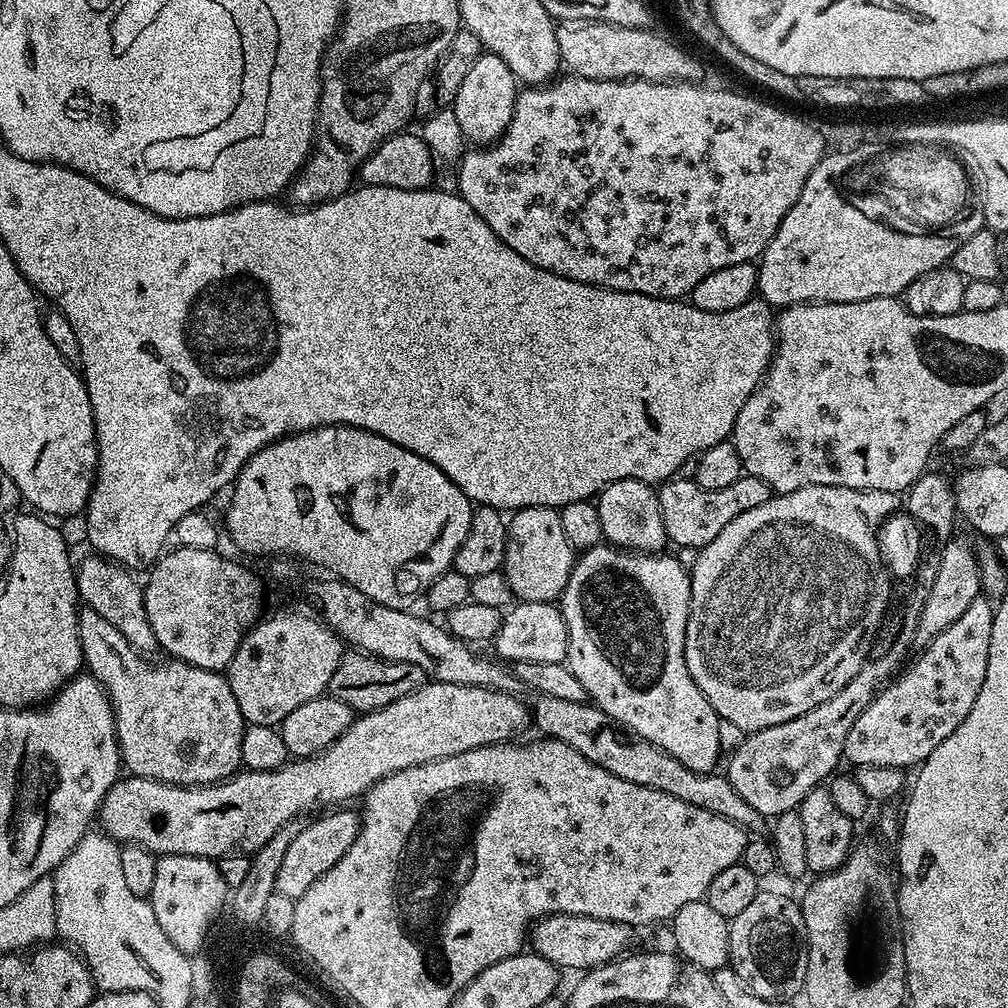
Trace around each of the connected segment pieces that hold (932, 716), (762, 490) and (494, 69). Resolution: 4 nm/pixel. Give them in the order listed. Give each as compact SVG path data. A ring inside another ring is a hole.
M977 598L970 602L966 614L962 614L958 622L946 626L942 634L923 645L922 650L915 653L911 663L891 683L880 688L869 705L862 710L862 714L858 714L857 721L846 735L843 759L847 762L849 760L852 766L869 764L912 770L923 764L924 759L943 740L950 738L950 734L958 730L966 714L970 714L970 706L974 706L974 698L978 698L978 690L982 690L982 682L986 682L986 658L990 654L993 611L991 599Z
M745 474L738 478L738 482L725 486L722 490L706 490L698 486L695 479L672 478L659 485L658 495L662 522L666 526L669 541L677 549L702 549L714 542L714 538L718 538L718 534L722 534L722 530L726 530L726 526L730 526L730 522L734 522L738 514L746 514L746 510L762 506L762 502L766 502L774 493L770 486L766 486L766 482L762 482L762 478Z
M482 54L470 66L470 74L462 78L462 86L458 86L456 99L450 107L457 115L465 141L472 146L495 144L500 135L508 129L514 114L518 81L516 75L502 62L502 58L491 54Z

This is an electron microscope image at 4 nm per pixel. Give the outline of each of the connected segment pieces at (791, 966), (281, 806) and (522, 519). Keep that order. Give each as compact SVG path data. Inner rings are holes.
M761 892L738 914L728 925L730 934L730 950L728 951L728 964L738 974L738 978L758 998L767 1000L791 1001L791 996L801 995L804 979L806 978L806 962L808 961L808 939L804 929L804 919L800 913L799 903L780 892Z
M435 682L425 683L424 687L417 692L406 694L402 698L398 698L394 702L390 702L390 706L380 708L377 712L365 712L357 715L353 719L351 726L340 735L333 744L325 748L323 752L311 758L296 758L284 765L283 768L274 770L273 772L249 772L247 770L237 771L235 776L229 776L227 780L221 780L215 784L202 784L199 786L185 786L183 784L163 784L157 780L150 778L142 778L141 776L125 775L117 780L114 787L109 790L108 797L104 799L104 803L100 805L98 813L99 823L104 823L103 831L113 840L123 842L124 844L140 844L147 852L155 854L157 857L162 856L206 856L209 858L219 858L221 856L231 856L233 854L251 854L257 852L262 846L266 846L267 842L274 837L285 825L291 825L295 816L300 816L303 812L315 813L317 810L328 810L333 806L344 806L347 800L363 797L364 793L382 778L386 778L390 774L394 774L398 770L406 770L410 766L418 766L426 762L434 762L442 758L450 758L454 754L462 754L466 750L474 750L481 748L487 744L502 744L512 742L517 739L519 732L524 732L530 728L530 708L527 703L520 701L519 695L511 692L499 692L493 688L479 688L478 686L454 686L453 684L437 684Z
M522 508L513 511L511 516L507 521L508 541L506 542L502 573L510 586L513 597L520 602L529 600L530 602L551 604L559 601L572 573L574 563L574 550L570 546L570 542L566 542L566 533L562 531L562 518L559 511L555 508Z

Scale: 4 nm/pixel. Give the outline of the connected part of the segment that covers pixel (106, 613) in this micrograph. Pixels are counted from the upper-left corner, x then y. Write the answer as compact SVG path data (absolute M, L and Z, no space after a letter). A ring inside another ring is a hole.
M99 554L91 555L81 564L79 561L76 568L76 591L79 599L87 607L98 610L98 614L102 614L102 618L106 618L106 622L110 622L110 626L114 626L114 630L118 630L118 634L122 634L122 638L126 638L126 642L134 646L134 650L138 650L141 654L152 654L148 652L157 651L154 630L146 618L141 581L136 581L132 577L135 575L129 569L106 560Z

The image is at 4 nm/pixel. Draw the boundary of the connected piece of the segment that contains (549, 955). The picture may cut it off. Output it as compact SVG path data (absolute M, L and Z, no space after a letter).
M582 914L543 916L530 929L530 948L555 968L573 968L576 974L580 974L625 955L633 947L632 932L633 929L622 922L590 918Z

